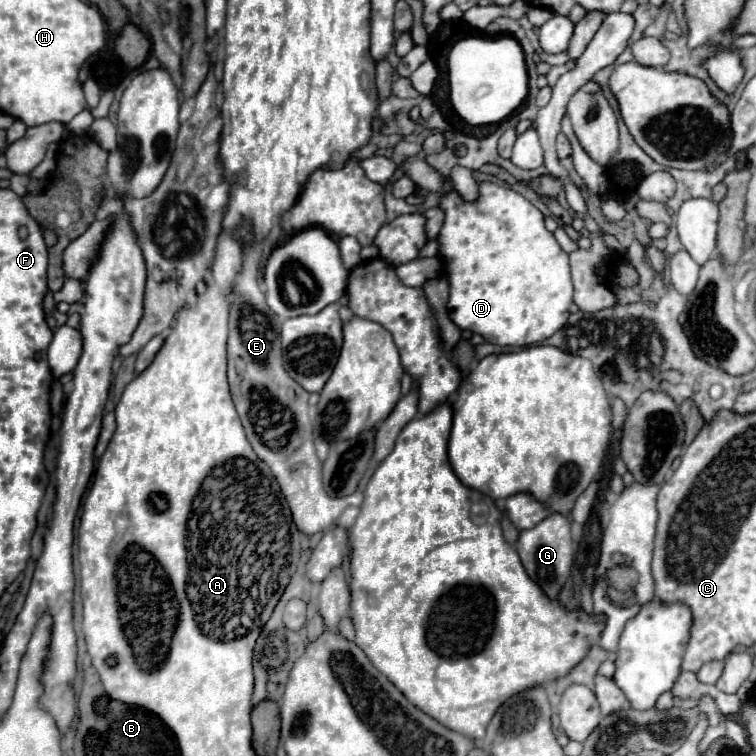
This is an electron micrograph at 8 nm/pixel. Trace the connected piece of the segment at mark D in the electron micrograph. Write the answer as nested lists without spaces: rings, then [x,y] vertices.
[[[480,183],[478,201],[466,203],[452,191],[442,199],[440,207],[446,213],[438,241],[450,279],[448,311],[460,329],[480,333],[486,341],[502,347],[526,347],[542,343],[566,325],[574,293],[568,255],[560,249],[554,235],[546,231],[544,215],[528,199],[496,183]]]

